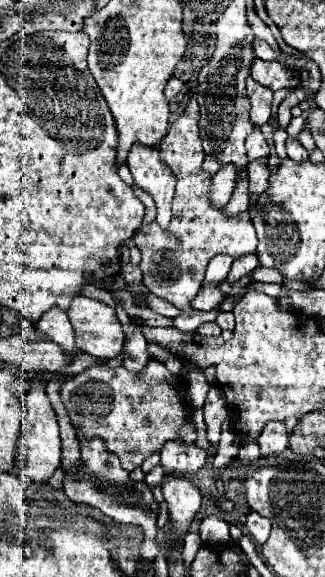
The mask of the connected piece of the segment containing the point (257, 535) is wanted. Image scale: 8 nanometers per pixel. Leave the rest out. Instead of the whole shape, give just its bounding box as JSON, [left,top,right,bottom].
[247,511,271,545]

